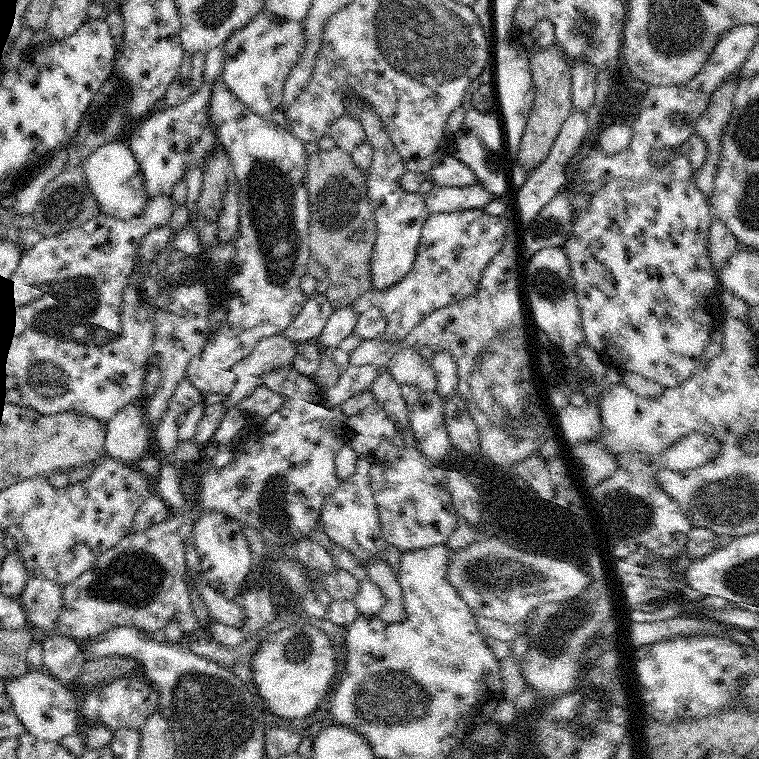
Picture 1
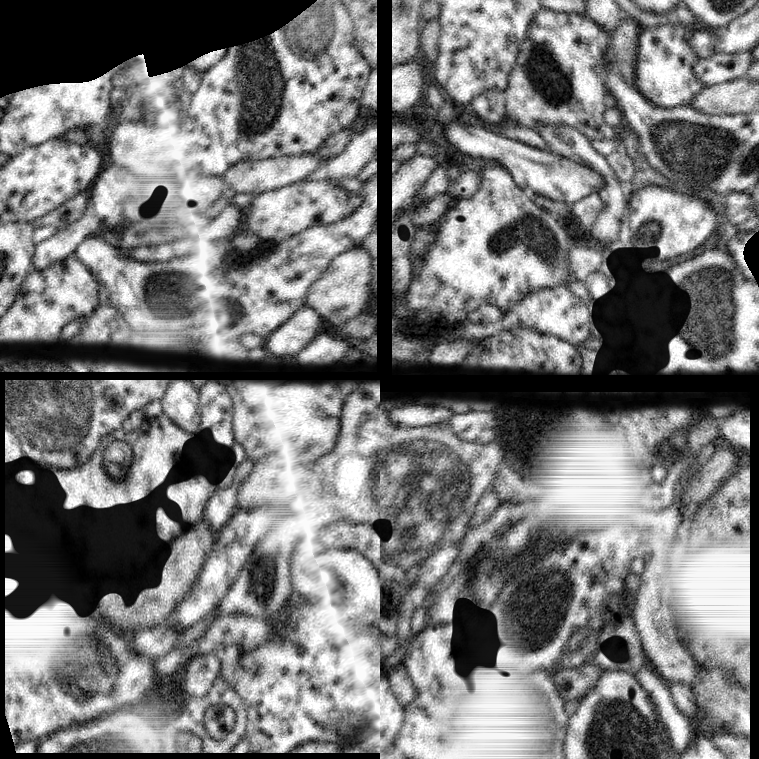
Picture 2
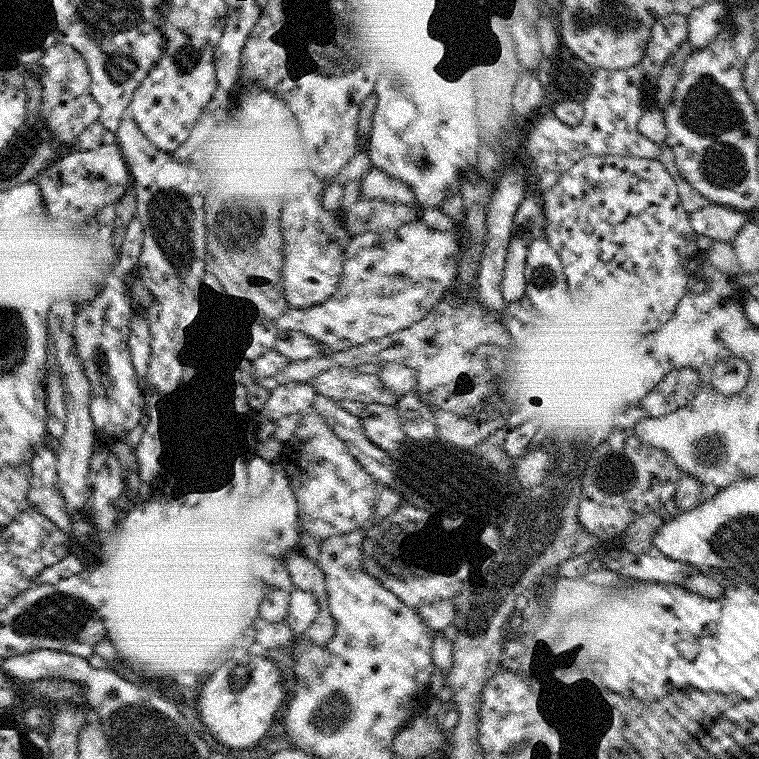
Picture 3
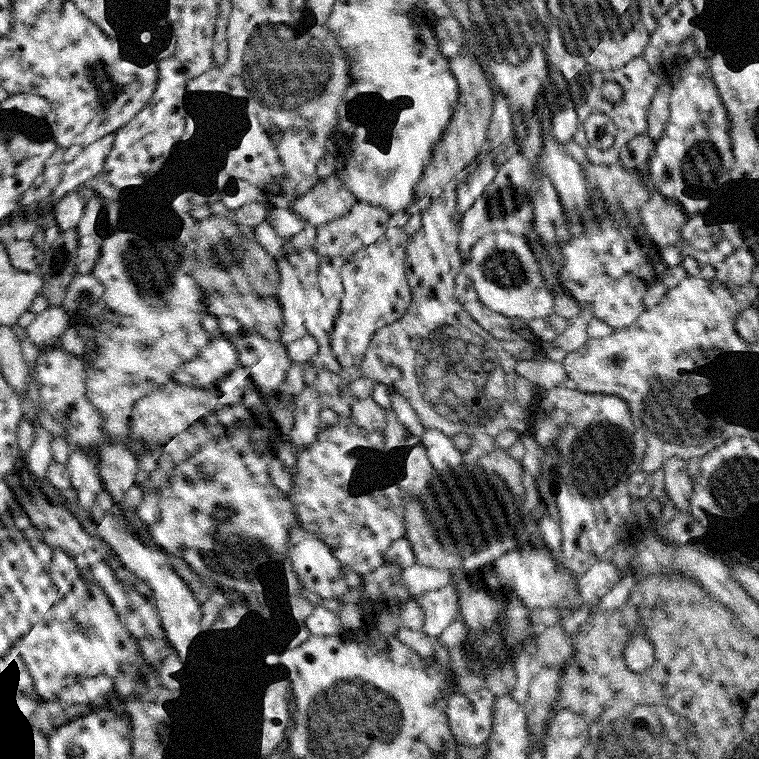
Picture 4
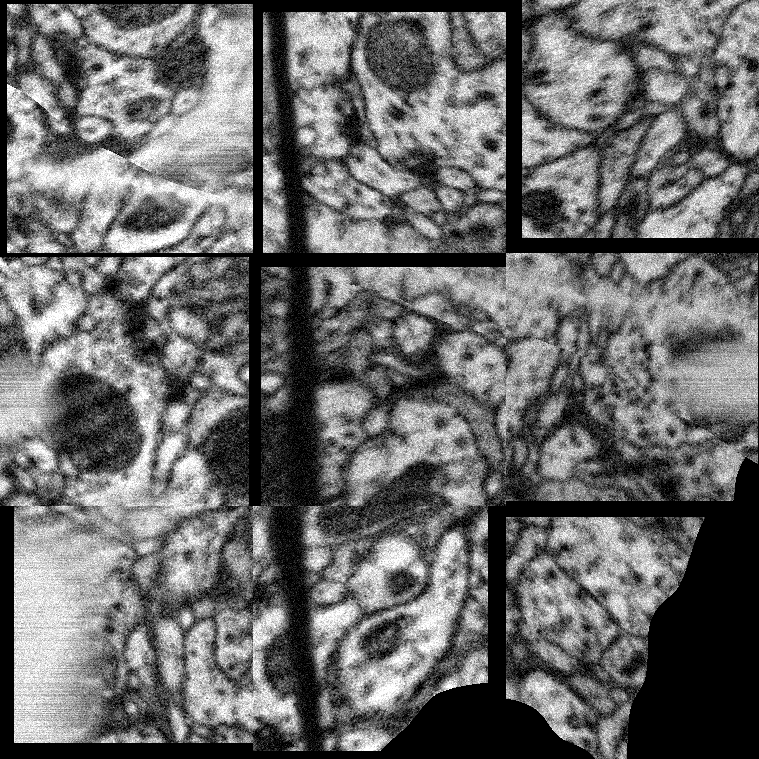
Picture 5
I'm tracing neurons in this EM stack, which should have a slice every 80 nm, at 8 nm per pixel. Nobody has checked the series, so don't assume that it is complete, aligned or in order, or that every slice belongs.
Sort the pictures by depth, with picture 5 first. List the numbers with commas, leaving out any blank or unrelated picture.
5, 4, 2, 1, 3

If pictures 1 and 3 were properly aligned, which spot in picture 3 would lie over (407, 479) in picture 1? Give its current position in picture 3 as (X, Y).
(319, 470)

